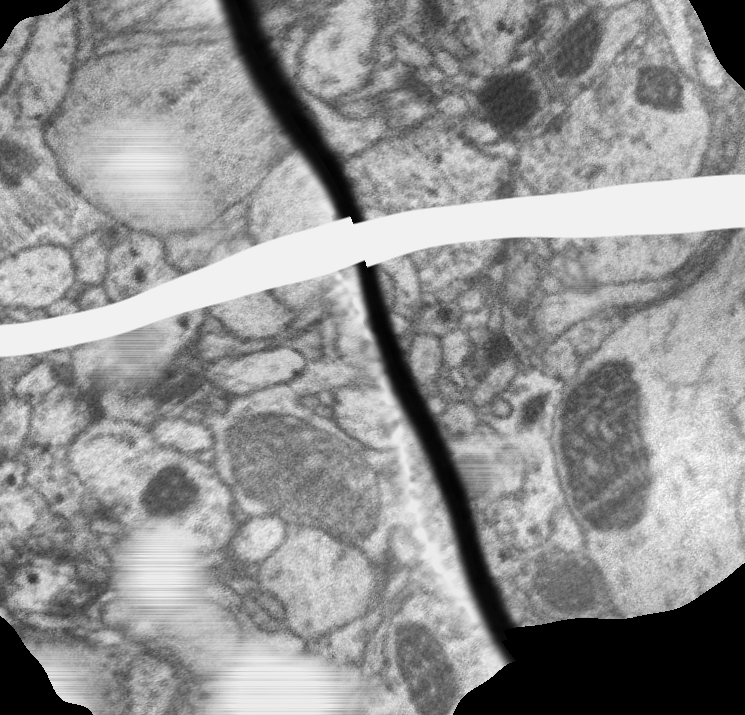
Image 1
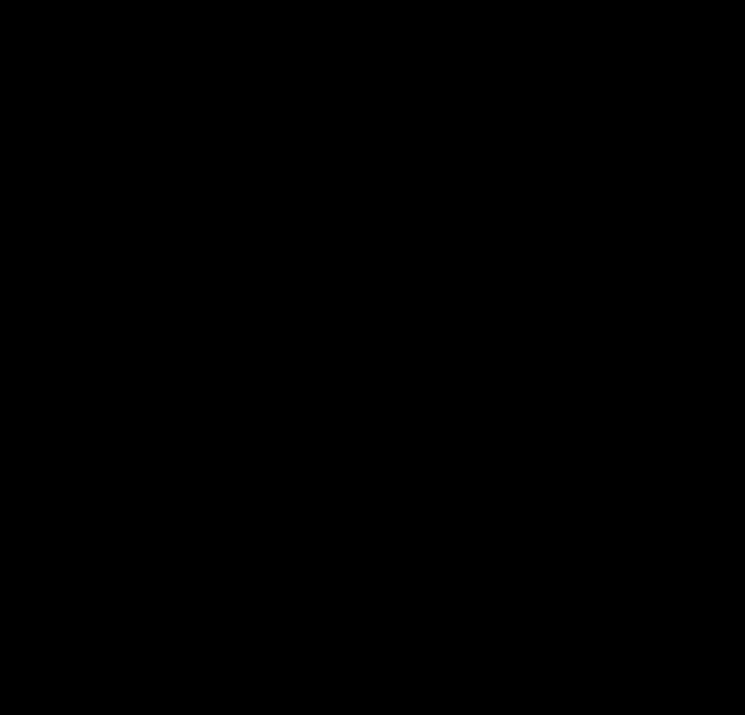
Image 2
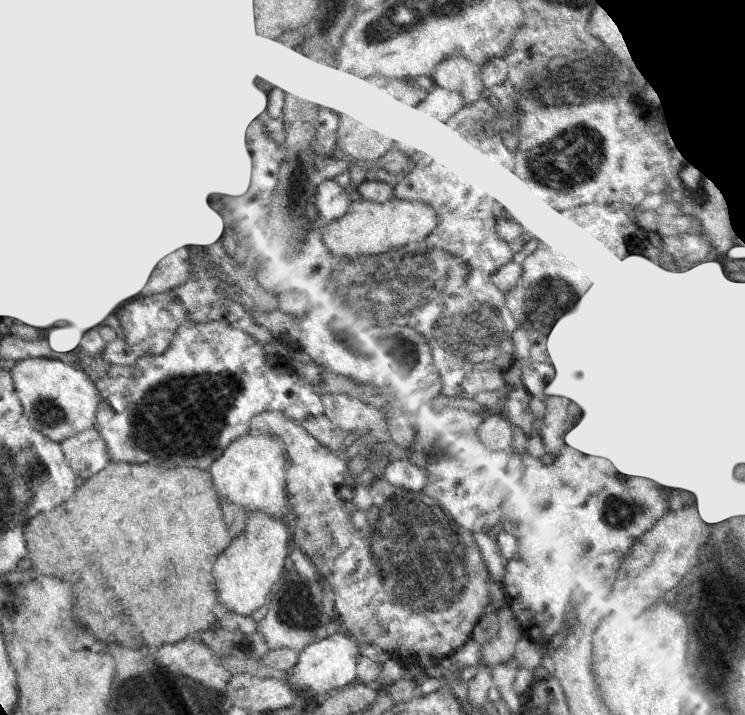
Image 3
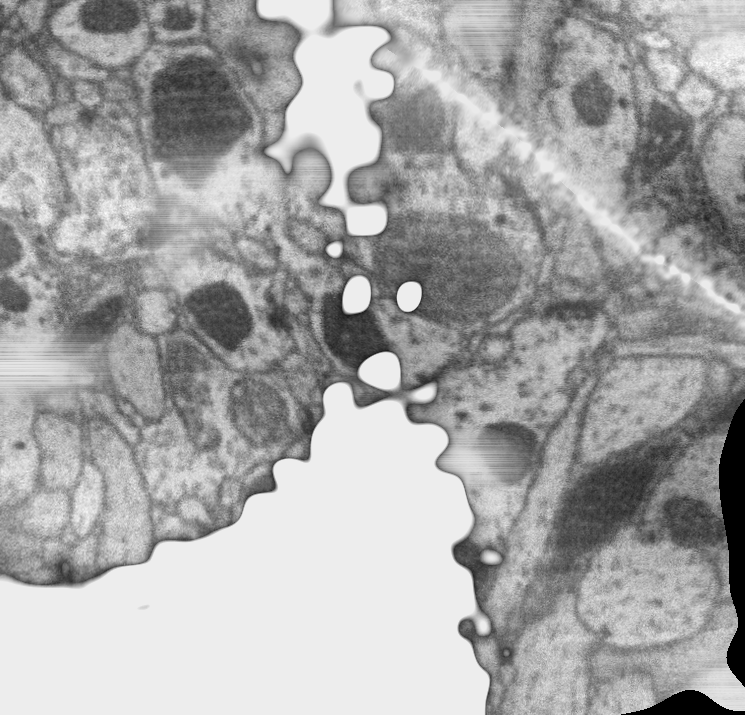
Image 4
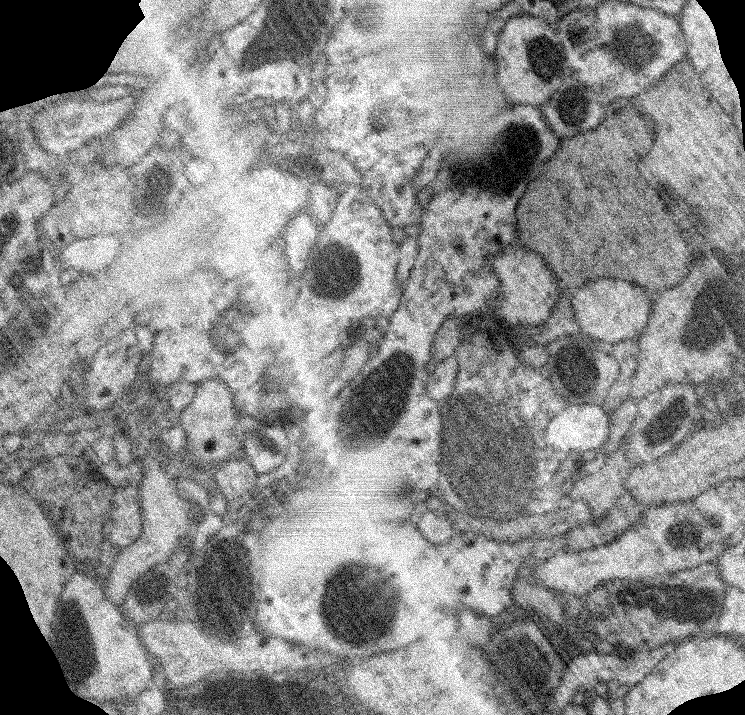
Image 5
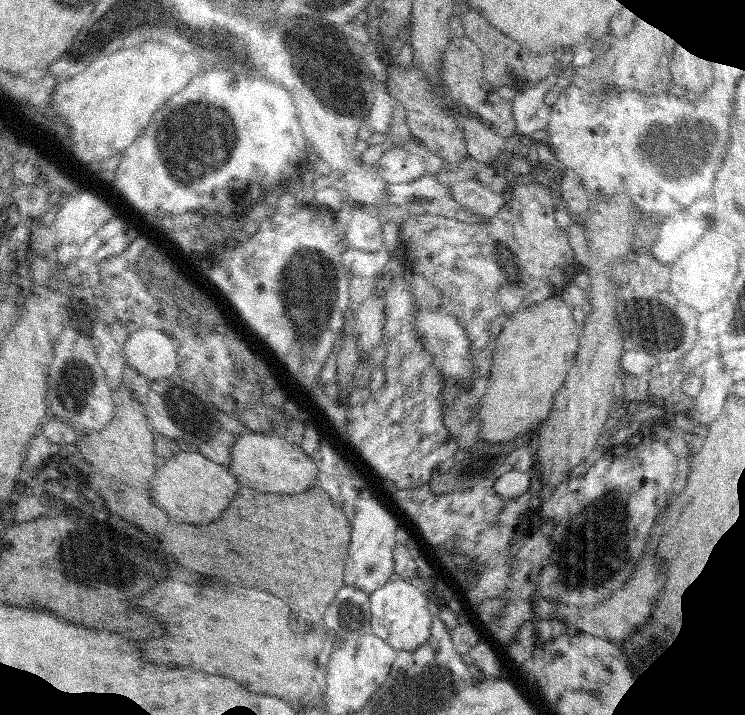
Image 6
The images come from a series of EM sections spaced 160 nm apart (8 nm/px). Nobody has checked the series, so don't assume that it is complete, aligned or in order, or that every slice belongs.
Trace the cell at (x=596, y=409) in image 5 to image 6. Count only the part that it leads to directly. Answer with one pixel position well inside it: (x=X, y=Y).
(x=148, y=355)

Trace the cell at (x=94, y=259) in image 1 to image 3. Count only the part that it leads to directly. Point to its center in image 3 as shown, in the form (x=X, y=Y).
(x=86, y=453)

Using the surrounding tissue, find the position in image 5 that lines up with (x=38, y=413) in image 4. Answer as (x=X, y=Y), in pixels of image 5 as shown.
(x=150, y=158)

